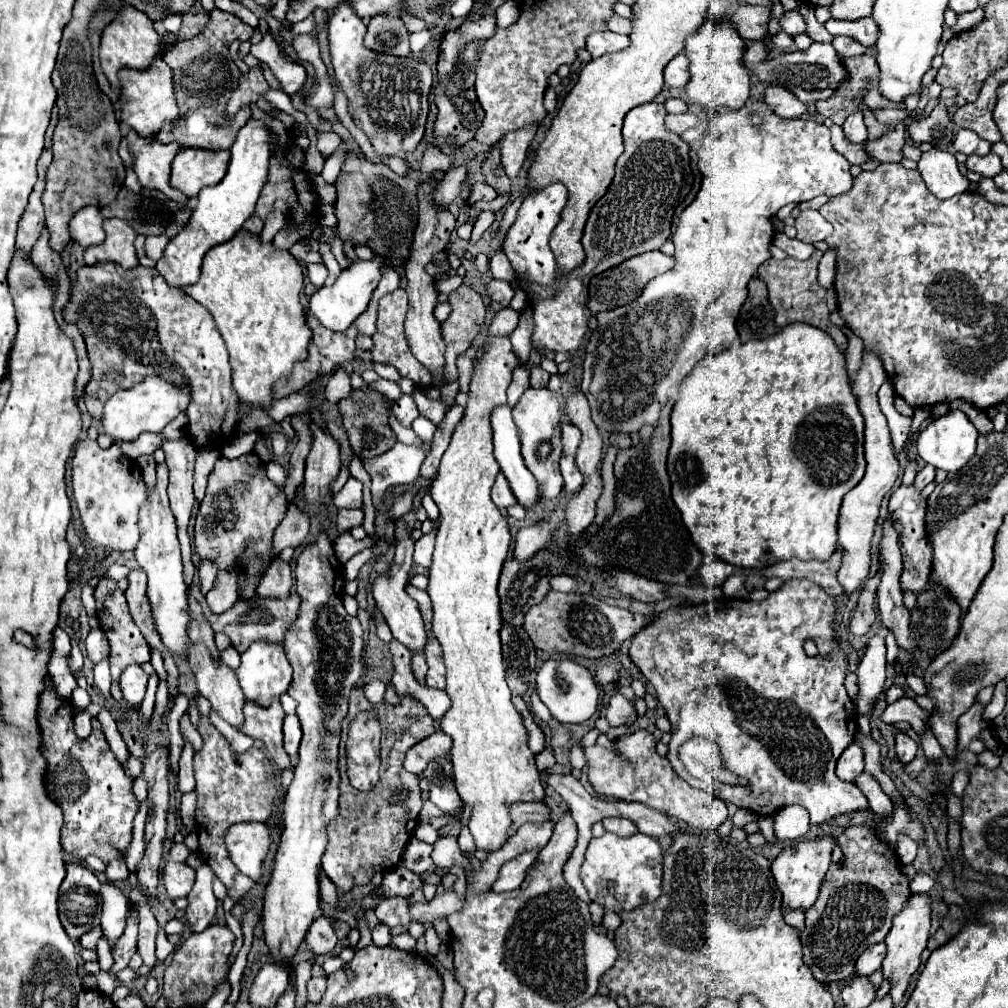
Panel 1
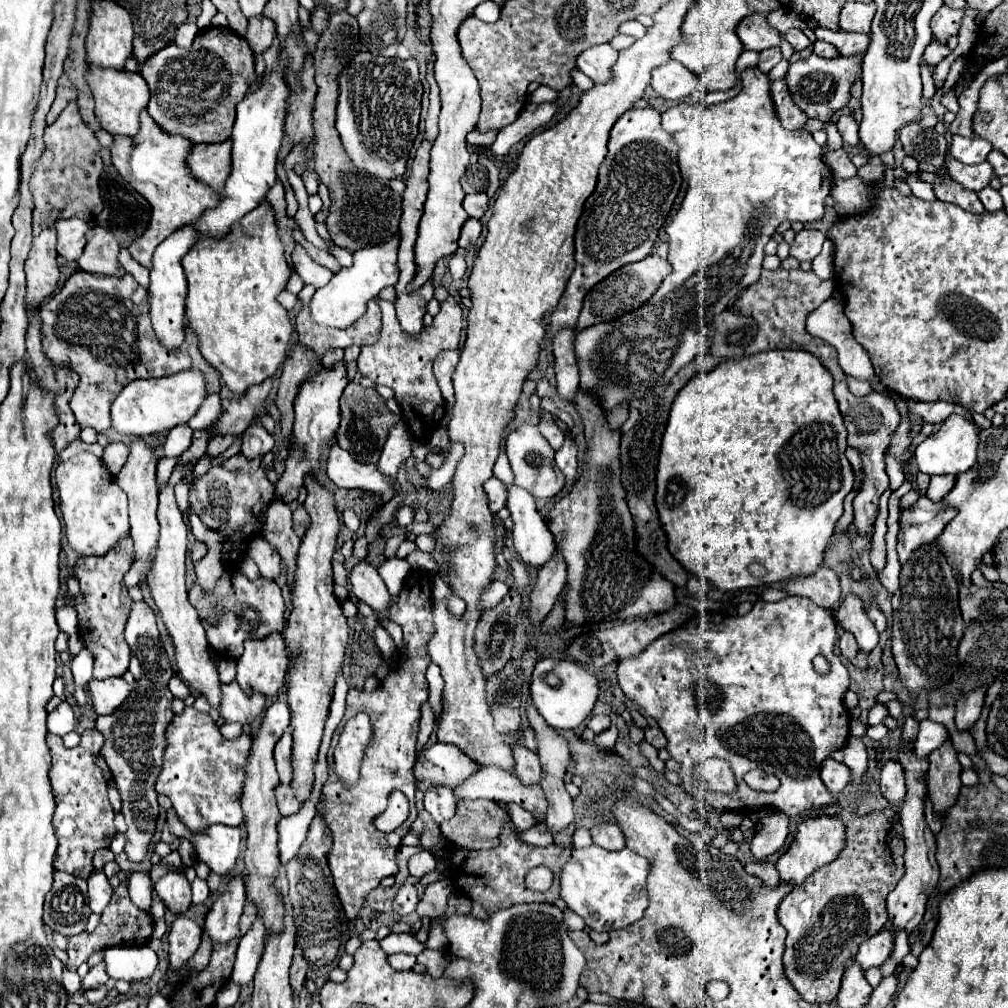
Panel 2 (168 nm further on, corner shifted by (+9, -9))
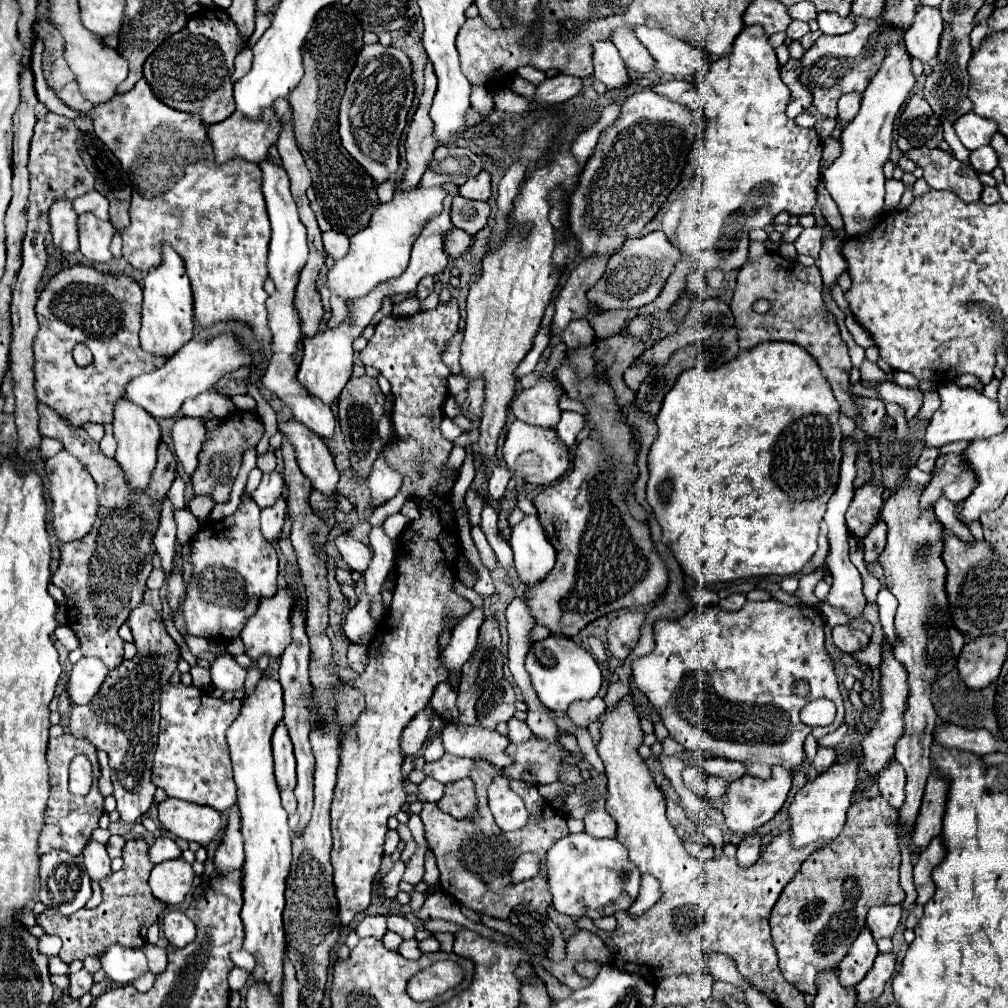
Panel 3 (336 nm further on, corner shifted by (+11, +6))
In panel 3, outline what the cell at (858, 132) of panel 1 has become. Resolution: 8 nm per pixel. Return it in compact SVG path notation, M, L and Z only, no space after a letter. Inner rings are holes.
M845 94L839 98L839 118L849 122L857 116L857 108L861 108L861 94Z

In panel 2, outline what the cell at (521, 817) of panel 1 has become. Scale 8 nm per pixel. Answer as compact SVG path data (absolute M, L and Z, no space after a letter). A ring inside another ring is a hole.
M463 799L455 817L441 825L447 841L463 849L493 849L499 845L499 835L509 815L487 799Z

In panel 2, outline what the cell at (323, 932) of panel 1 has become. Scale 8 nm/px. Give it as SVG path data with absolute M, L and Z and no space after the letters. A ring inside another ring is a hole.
M295 953L293 955L293 965L291 965L291 985L295 991L301 991L305 979L307 979L307 971L309 969L309 961L305 959L305 955Z

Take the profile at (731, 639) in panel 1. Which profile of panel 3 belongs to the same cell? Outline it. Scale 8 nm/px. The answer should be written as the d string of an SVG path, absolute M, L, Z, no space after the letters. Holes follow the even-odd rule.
M765 600L765 602L747 602L741 610L737 612L725 612L721 606L695 606L691 608L685 616L681 616L679 620L669 620L669 618L659 618L655 622L655 650L647 656L641 656L641 658L635 658L631 662L631 670L633 670L633 682L637 684L637 688L649 698L649 702L653 704L653 708L659 712L661 716L661 722L665 724L665 728L669 730L669 736L679 742L683 748L687 750L713 750L715 756L721 756L721 758L729 758L729 760L741 760L749 774L751 776L757 776L757 778L769 778L771 776L771 764L781 764L783 768L787 770L799 770L801 768L801 762L805 758L805 750L803 750L803 742L809 734L829 734L833 730L837 730L841 724L843 724L843 716L845 716L845 710L843 710L843 698L841 698L841 692L839 692L839 682L837 682L837 676L833 672L833 658L827 654L825 650L825 634L823 634L823 626L825 626L825 620L819 616L819 612L811 606L787 606L779 600ZM799 678L807 678L809 684L811 684L811 692L809 696L805 698L799 698L791 692L791 686L795 680ZM815 698L829 698L837 704L837 718L831 726L827 728L809 728L807 724L803 724L799 720L799 712L801 708L815 700Z

